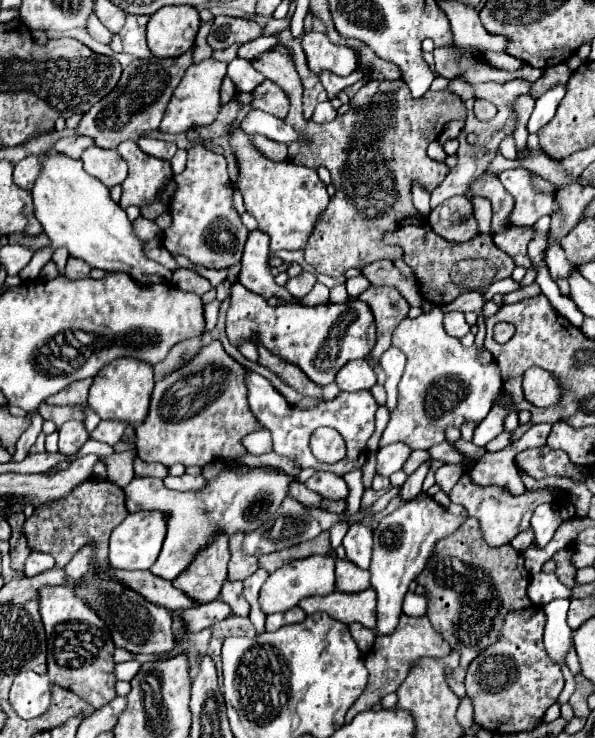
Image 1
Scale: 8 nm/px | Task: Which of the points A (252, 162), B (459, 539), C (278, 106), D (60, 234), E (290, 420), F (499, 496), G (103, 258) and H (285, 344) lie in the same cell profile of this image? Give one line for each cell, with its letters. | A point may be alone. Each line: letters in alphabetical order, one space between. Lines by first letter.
A
B
C
D G
E
F
H

